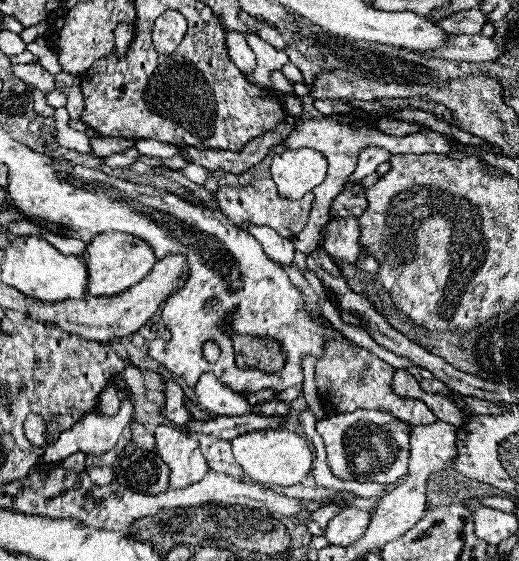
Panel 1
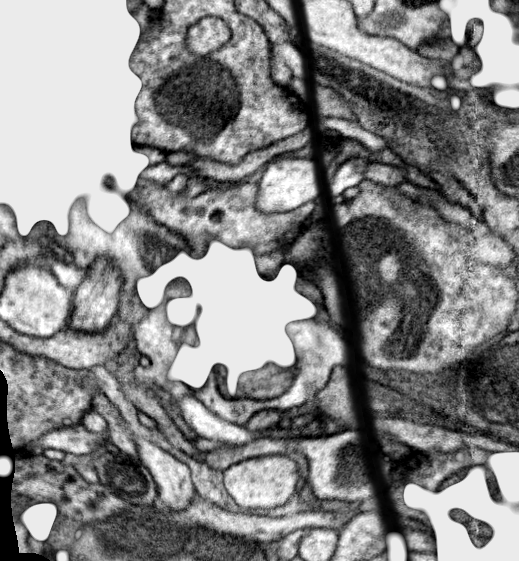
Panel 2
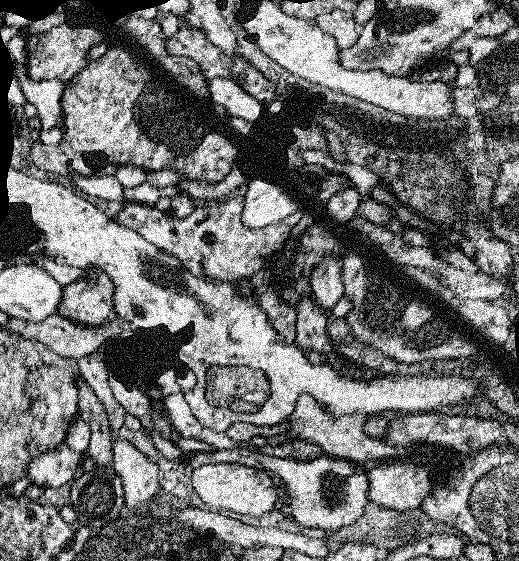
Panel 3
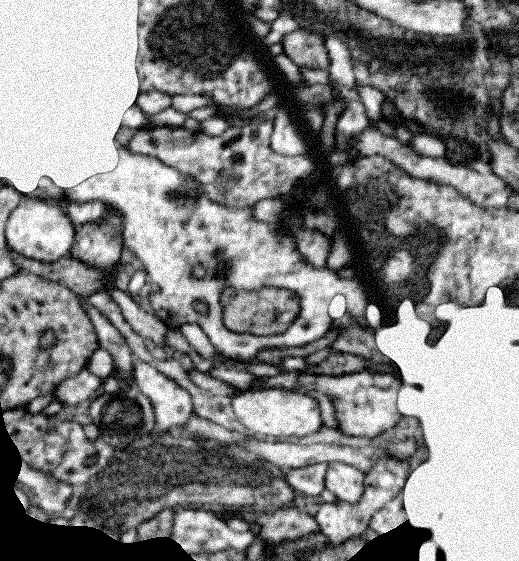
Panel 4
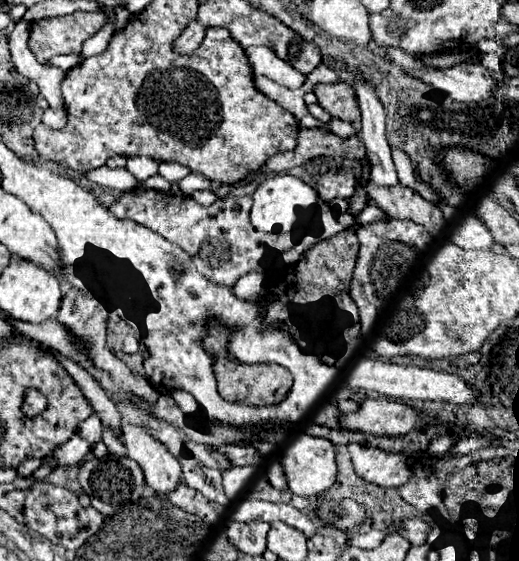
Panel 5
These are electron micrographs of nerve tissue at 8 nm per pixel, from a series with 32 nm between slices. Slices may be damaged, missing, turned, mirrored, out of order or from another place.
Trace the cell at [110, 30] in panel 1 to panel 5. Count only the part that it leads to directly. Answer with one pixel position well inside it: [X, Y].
[53, 37]

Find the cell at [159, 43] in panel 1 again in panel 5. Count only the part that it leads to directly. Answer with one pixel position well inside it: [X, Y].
[250, 27]

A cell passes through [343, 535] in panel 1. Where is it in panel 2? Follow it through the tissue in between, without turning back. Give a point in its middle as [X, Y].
[317, 547]

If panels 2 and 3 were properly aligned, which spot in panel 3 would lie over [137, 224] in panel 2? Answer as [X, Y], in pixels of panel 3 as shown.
[127, 239]

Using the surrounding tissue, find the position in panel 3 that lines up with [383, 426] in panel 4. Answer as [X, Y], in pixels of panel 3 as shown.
[343, 517]

